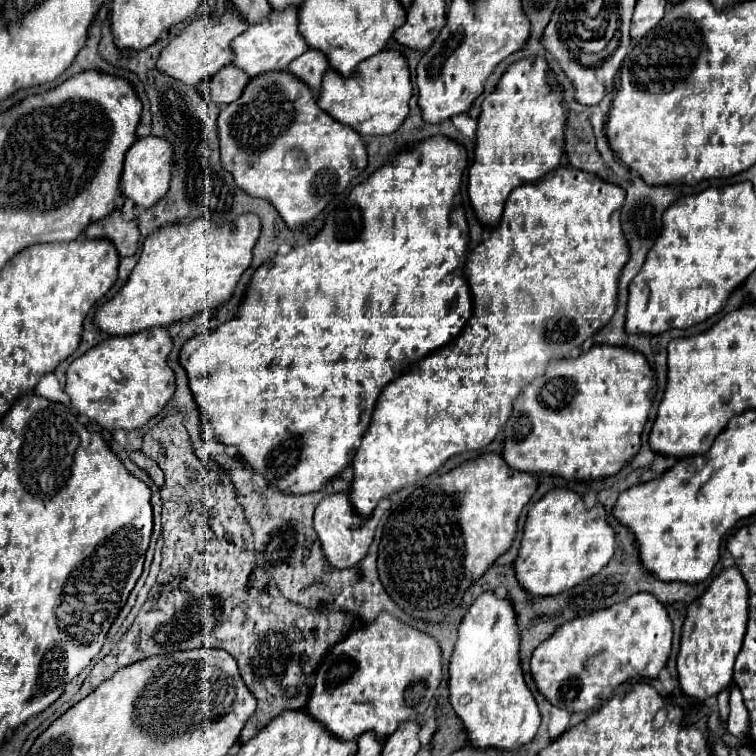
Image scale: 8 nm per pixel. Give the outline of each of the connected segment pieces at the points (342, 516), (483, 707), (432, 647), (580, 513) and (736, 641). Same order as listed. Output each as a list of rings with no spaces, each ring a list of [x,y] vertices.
[[[347,491],[327,495],[315,509],[315,531],[321,539],[323,553],[327,555],[327,561],[331,561],[333,567],[339,567],[339,569],[347,569],[347,567],[357,565],[367,555],[369,545],[371,545],[373,535],[375,535],[375,527],[389,507],[391,507],[391,501],[381,499],[379,505],[375,507],[375,511],[371,515],[363,517],[353,509]]]
[[[493,591],[481,593],[467,609],[459,625],[459,639],[449,663],[449,701],[455,713],[463,719],[465,729],[469,733],[469,741],[477,749],[485,749],[485,747],[499,747],[509,751],[517,749],[519,745],[529,743],[541,725],[541,713],[537,701],[523,675],[519,647],[521,647],[521,637],[519,637],[515,607],[511,605],[511,599],[499,599]]]
[[[381,611],[373,623],[351,631],[323,659],[307,709],[339,739],[357,739],[365,731],[375,731],[385,739],[397,731],[399,723],[425,713],[441,675],[439,641]]]
[[[551,489],[539,499],[529,515],[523,529],[519,557],[515,559],[515,571],[519,583],[533,595],[557,595],[565,589],[579,585],[591,575],[599,573],[615,553],[615,531],[607,521],[607,511],[601,503],[595,503],[593,509],[583,507],[583,497],[571,489]]]
[[[729,567],[721,571],[711,587],[687,609],[687,619],[683,623],[681,649],[677,657],[679,683],[683,693],[703,703],[707,697],[717,695],[729,687],[733,679],[733,663],[741,651],[743,635],[749,619],[749,591],[739,567]]]

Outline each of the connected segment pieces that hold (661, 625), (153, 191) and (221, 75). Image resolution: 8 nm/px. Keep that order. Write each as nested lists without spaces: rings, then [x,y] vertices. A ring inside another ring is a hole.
[[[635,593],[629,599],[597,609],[585,617],[575,617],[573,621],[563,623],[563,627],[555,629],[555,633],[543,641],[531,657],[531,673],[537,683],[537,689],[545,695],[545,699],[569,713],[575,711],[591,711],[602,700],[613,696],[615,689],[627,679],[633,677],[657,677],[665,667],[671,655],[671,641],[673,641],[673,621],[665,611],[663,603],[651,593]]]
[[[155,135],[139,137],[135,141],[135,145],[127,151],[123,167],[125,167],[125,171],[123,171],[123,197],[133,199],[135,205],[141,209],[149,209],[161,197],[165,197],[165,193],[169,191],[171,167],[173,167],[171,143],[167,143],[167,139],[161,139]]]
[[[233,63],[223,67],[221,71],[217,71],[211,79],[207,79],[209,85],[209,99],[213,99],[215,103],[233,103],[235,99],[239,99],[239,95],[243,93],[243,87],[247,85],[249,77],[243,69],[235,67]]]

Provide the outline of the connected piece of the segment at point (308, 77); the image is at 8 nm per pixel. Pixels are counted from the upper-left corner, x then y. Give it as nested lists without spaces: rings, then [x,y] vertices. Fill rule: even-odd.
[[[309,49],[303,55],[299,55],[295,61],[289,63],[289,73],[297,75],[301,81],[305,81],[315,95],[319,95],[321,91],[321,79],[323,73],[327,71],[329,61],[325,59],[323,53],[319,53],[317,49]]]

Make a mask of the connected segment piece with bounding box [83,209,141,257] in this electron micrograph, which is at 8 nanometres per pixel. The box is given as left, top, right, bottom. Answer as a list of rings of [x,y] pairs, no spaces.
[[[115,209],[111,215],[103,217],[101,221],[91,223],[91,227],[87,227],[87,231],[83,235],[89,239],[103,237],[103,239],[113,241],[113,245],[119,251],[119,257],[135,255],[139,239],[141,239],[137,217],[125,219],[121,209]]]

